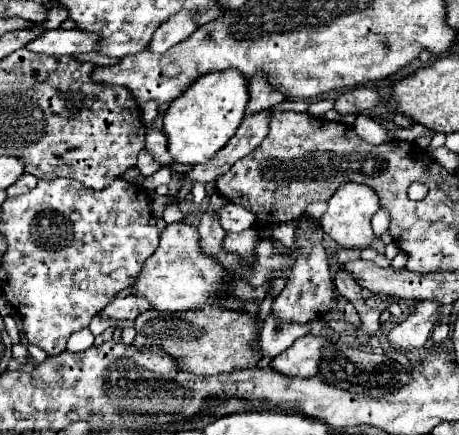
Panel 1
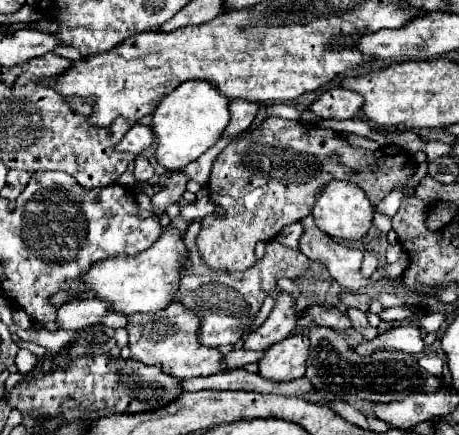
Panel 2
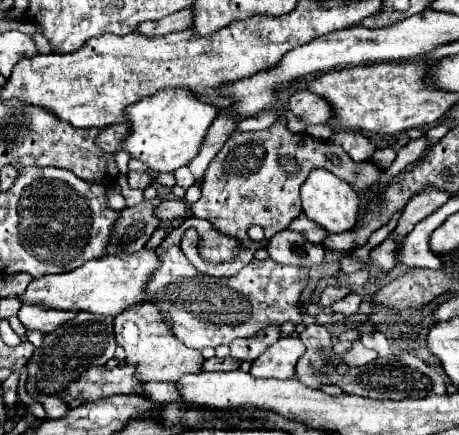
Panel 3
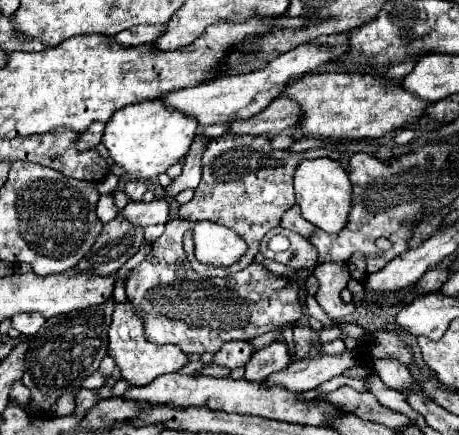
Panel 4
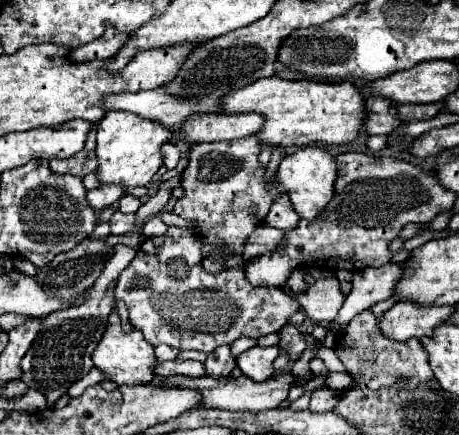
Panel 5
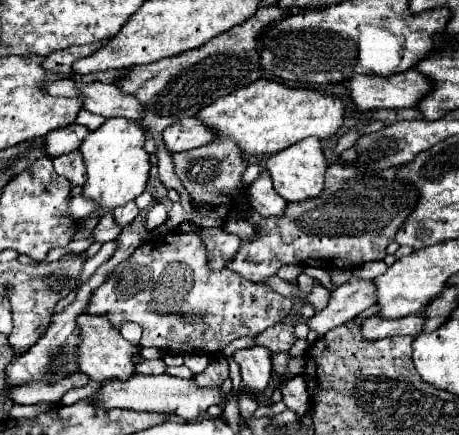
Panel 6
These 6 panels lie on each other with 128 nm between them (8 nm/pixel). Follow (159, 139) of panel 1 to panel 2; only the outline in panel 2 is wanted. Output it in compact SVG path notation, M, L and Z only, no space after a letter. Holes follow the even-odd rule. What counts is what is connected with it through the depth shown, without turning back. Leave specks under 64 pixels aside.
M136 122L126 134L124 138L114 146L120 152L132 152L132 154L140 154L144 148L148 148L152 144L152 132L148 132L148 126Z

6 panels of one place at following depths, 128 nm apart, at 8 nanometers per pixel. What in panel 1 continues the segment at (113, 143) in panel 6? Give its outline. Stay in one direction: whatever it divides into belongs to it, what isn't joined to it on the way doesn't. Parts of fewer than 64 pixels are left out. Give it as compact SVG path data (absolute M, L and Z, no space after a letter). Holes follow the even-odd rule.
M236 70L212 72L200 76L190 84L182 96L172 100L164 114L164 134L168 136L168 154L178 164L200 164L208 162L226 142L234 136L236 128L244 118L248 102L244 76Z

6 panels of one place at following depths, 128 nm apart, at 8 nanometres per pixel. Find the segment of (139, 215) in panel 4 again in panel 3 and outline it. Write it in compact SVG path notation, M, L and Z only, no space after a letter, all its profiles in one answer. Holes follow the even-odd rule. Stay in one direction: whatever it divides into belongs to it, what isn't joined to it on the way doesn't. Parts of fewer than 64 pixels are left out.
M162 200L156 208L154 214L158 220L176 220L188 216L188 204L184 200Z

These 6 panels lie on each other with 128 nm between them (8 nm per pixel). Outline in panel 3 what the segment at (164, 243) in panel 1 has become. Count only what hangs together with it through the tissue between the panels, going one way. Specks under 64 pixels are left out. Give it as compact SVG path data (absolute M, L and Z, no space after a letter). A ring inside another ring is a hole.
M136 252L122 256L104 256L98 260L90 260L80 268L64 274L48 274L36 278L28 284L28 288L18 296L22 304L38 304L52 310L88 310L102 316L116 316L128 304L144 302L144 288L148 276L158 268L158 256L154 252Z

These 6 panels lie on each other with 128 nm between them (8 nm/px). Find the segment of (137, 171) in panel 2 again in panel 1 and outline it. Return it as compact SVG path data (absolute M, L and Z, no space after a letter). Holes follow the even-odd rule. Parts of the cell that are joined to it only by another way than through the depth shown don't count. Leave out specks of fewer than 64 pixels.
M140 152L136 168L140 170L140 174L142 174L142 176L152 176L152 174L160 168L160 164L158 164L158 162L154 162L154 160L152 160L152 156L148 156L146 152Z

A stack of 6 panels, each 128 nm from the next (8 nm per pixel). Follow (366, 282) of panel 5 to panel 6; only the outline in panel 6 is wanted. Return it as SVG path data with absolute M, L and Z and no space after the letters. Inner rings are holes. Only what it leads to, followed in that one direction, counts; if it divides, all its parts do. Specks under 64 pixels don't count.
M350 278L342 286L334 290L330 302L324 310L316 312L312 318L306 320L308 328L324 336L328 330L350 322L354 316L364 312L372 306L372 280L358 280Z

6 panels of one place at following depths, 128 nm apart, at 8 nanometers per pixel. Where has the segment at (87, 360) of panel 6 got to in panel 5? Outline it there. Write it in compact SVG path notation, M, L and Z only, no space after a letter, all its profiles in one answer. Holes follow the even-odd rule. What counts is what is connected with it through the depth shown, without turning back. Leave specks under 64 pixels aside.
M116 310L108 318L102 340L98 342L98 346L92 354L92 362L108 380L116 382L118 386L134 386L134 384L150 382L150 378L154 376L152 368L154 368L154 364L158 364L156 356L154 356L154 346L148 344L144 340L144 336L140 336L140 330L132 330L130 334L122 334L120 316Z

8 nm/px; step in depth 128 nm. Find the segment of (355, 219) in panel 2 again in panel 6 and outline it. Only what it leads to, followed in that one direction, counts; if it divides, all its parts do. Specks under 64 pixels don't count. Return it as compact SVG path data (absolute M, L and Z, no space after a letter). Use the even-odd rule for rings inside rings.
M306 138L306 140L300 140L296 144L292 144L290 148L278 152L278 154L272 154L264 168L270 172L270 178L274 182L274 190L288 202L298 202L298 200L304 200L304 198L310 198L310 196L318 196L322 192L322 186L324 186L324 174L326 174L326 158L322 154L322 148L320 148L320 140L316 138Z

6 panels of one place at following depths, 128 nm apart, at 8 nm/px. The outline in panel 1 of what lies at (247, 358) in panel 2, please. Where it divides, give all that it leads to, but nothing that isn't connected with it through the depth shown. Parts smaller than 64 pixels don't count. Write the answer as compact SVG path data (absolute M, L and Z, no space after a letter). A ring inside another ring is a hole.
M268 314L260 342L258 342L258 350L264 356L278 356L280 352L284 352L286 348L290 348L294 344L296 338L306 336L308 334L308 326L306 324L286 324L286 326L278 326L272 318L272 314Z

